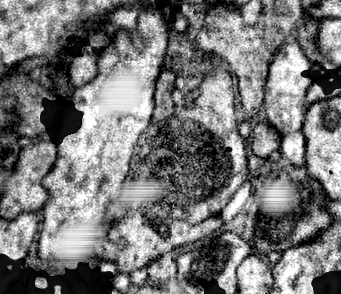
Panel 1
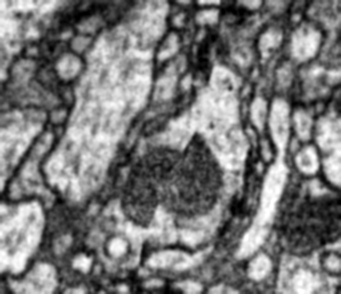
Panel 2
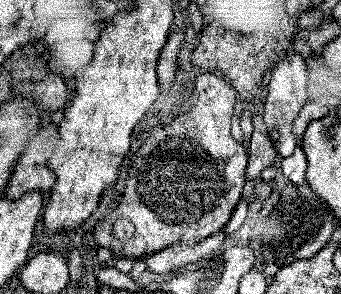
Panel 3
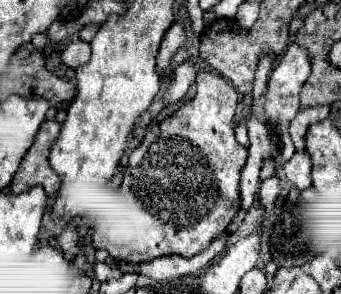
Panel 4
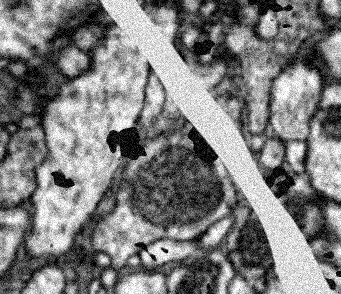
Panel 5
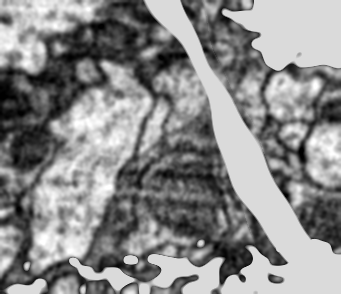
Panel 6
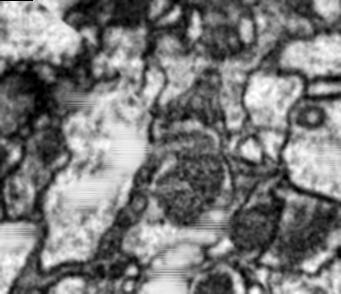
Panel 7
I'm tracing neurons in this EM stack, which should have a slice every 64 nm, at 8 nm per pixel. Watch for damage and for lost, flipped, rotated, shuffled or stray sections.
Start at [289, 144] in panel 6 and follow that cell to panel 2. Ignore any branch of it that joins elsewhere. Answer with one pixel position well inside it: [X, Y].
[307, 161]

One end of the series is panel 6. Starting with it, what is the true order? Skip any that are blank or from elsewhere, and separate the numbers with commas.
6, 7, 5, 1, 3, 4, 2

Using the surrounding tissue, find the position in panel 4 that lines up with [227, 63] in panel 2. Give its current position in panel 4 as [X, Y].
[222, 76]

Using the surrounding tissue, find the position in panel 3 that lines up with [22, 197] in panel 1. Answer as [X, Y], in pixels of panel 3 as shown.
[24, 182]

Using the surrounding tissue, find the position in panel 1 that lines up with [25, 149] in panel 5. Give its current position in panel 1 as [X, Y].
[32, 159]

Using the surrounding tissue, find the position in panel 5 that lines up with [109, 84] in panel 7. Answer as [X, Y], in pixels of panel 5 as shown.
[89, 79]

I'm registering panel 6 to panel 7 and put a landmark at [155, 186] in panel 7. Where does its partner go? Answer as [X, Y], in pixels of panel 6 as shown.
[137, 189]

